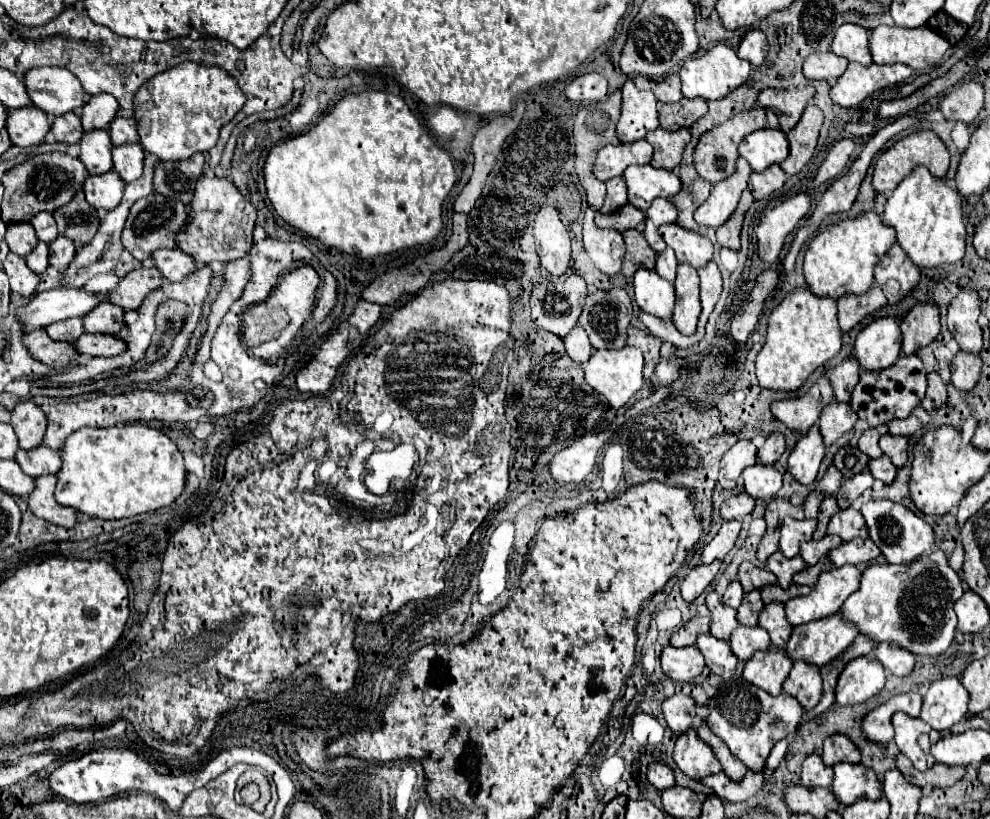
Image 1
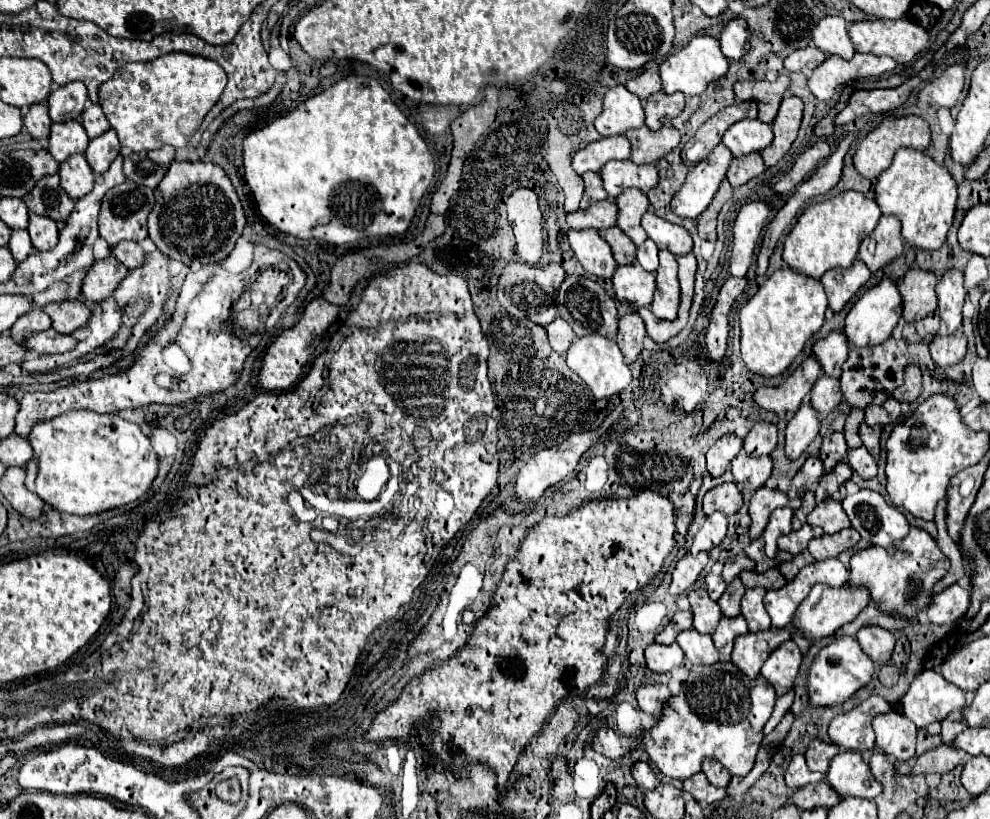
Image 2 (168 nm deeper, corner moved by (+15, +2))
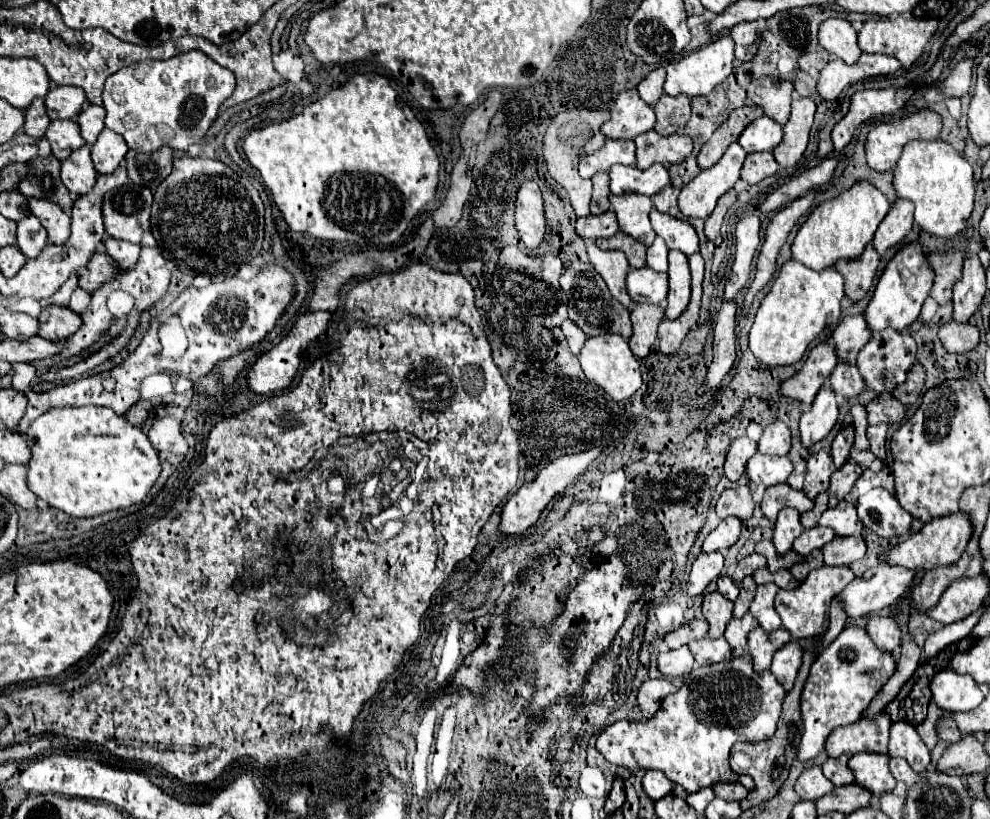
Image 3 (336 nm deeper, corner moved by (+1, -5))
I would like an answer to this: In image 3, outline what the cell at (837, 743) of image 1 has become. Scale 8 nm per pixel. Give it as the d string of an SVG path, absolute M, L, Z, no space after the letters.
M842 755L842 757L838 757L838 759L834 759L834 757L828 757L826 759L826 763L822 765L822 771L824 771L824 775L838 787L838 785L848 785L848 783L852 783L854 781L854 775L852 775L852 771L850 771L850 767L848 767L848 755Z

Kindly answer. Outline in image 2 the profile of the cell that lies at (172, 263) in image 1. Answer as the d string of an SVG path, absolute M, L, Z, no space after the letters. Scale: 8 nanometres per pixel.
M120 242L118 246L112 248L112 254L124 266L128 266L128 270L134 270L136 266L142 266L144 264L144 256L146 256L146 252L142 250L142 246L138 242Z

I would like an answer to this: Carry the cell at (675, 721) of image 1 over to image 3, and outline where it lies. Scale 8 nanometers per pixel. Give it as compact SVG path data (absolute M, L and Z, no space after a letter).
M660 677L660 679L648 679L640 685L638 689L638 705L642 711L646 713L656 713L660 709L660 701L670 695L676 693L678 687L674 687L668 679Z

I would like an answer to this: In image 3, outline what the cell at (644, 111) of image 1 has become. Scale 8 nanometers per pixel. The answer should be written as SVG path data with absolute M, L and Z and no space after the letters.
M636 89L622 91L610 107L610 115L612 117L600 127L608 139L634 139L650 131L656 123L652 107L638 97Z

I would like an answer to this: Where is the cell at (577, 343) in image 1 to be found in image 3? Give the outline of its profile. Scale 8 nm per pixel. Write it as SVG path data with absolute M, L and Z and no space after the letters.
M566 319L566 321L560 325L560 329L564 331L564 335L566 335L568 343L570 343L570 351L572 351L574 355L578 355L580 349L582 349L582 345L584 345L584 341L586 341L584 331L582 331L578 325L574 325L570 319Z

